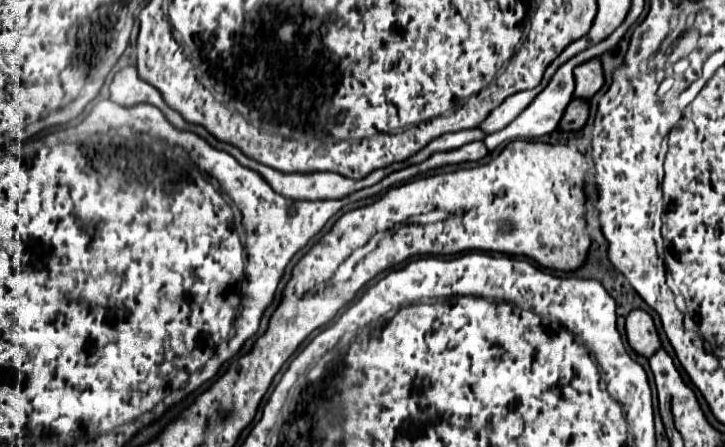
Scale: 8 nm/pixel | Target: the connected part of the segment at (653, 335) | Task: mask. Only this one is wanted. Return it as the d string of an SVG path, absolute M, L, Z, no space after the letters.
M642 309L630 311L630 315L626 319L626 335L628 335L630 347L638 355L650 357L660 347L660 337L658 337L658 331L654 327L654 321Z

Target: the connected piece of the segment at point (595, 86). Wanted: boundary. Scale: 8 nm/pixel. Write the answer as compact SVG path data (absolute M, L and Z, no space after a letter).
M590 59L574 69L574 79L576 79L576 89L574 97L578 99L590 99L602 85L604 85L604 75L602 75L602 65L600 59Z

